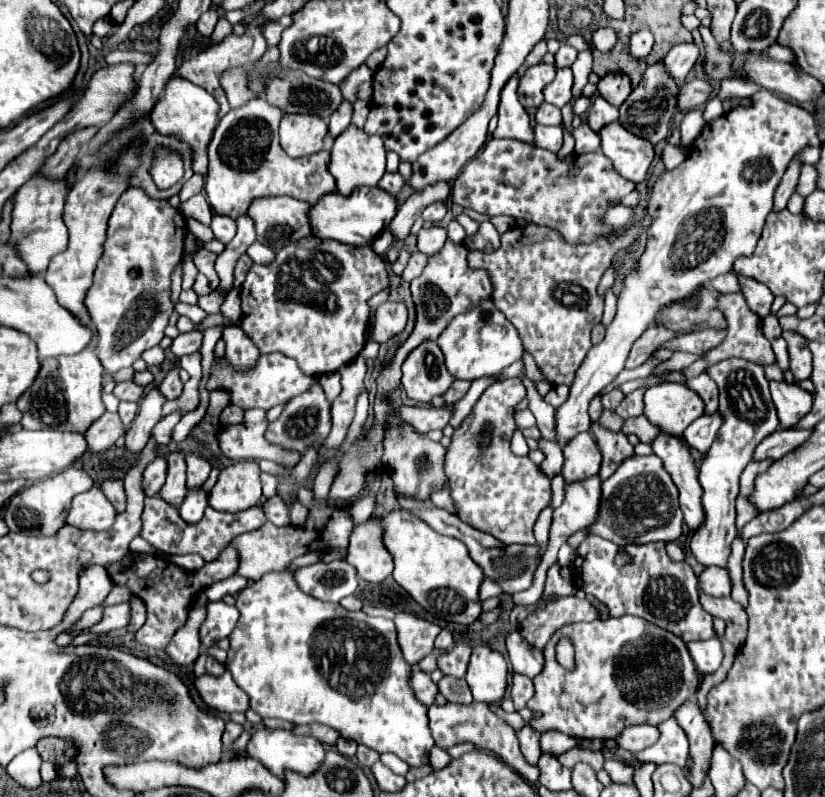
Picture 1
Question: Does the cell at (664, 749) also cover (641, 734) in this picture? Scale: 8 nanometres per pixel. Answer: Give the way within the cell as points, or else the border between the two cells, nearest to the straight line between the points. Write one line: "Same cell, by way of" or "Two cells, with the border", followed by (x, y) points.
Two cells, with the border (631, 752), (638, 752), (647, 749), (652, 745), (655, 745), (661, 735), (658, 726)

